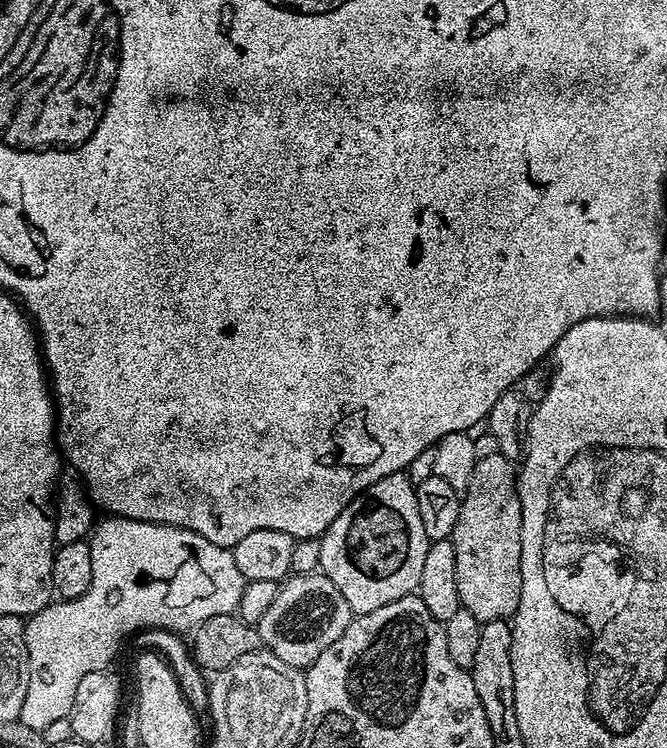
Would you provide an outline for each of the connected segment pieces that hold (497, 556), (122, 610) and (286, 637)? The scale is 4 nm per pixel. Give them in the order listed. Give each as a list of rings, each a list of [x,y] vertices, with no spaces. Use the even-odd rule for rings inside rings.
[[[500,451],[490,454],[490,458],[476,461],[474,474],[470,474],[470,486],[462,493],[458,522],[450,539],[454,546],[454,559],[458,562],[460,607],[470,610],[481,624],[515,616],[522,598],[522,506],[517,465]]]
[[[109,515],[104,519],[108,520],[101,524],[99,521],[88,540],[90,562],[94,562],[90,590],[73,600],[57,599],[27,617],[24,625],[32,681],[26,690],[26,702],[22,702],[18,718],[39,732],[50,722],[71,717],[78,682],[82,682],[86,674],[94,674],[94,670],[108,668],[120,643],[139,628],[184,634],[187,628],[199,628],[206,618],[214,618],[218,614],[233,615],[240,606],[246,581],[229,549],[202,538],[202,534],[194,534],[194,530],[178,526],[132,520],[129,516]]]
[[[289,575],[279,585],[279,592],[262,615],[258,631],[260,643],[267,651],[273,652],[290,666],[307,670],[318,654],[330,646],[330,642],[338,642],[338,638],[342,638],[354,614],[350,610],[350,602],[342,598],[342,590],[338,590],[328,576],[296,575]]]

